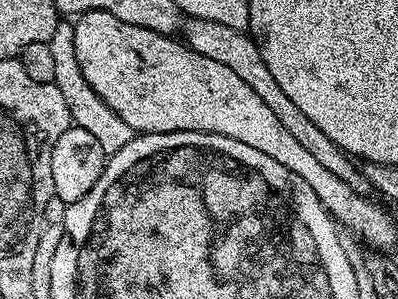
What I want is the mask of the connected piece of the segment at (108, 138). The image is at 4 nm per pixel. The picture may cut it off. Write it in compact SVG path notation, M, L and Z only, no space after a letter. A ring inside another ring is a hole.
M59 20L55 31L52 33L51 40L48 42L54 58L54 83L62 92L63 98L67 100L67 106L72 123L84 128L103 148L105 154L111 155L123 148L124 144L129 143L135 136L134 130L126 124L121 116L110 108L105 101L87 84L86 77L83 76L79 68L78 56L75 53L75 24L69 20Z

